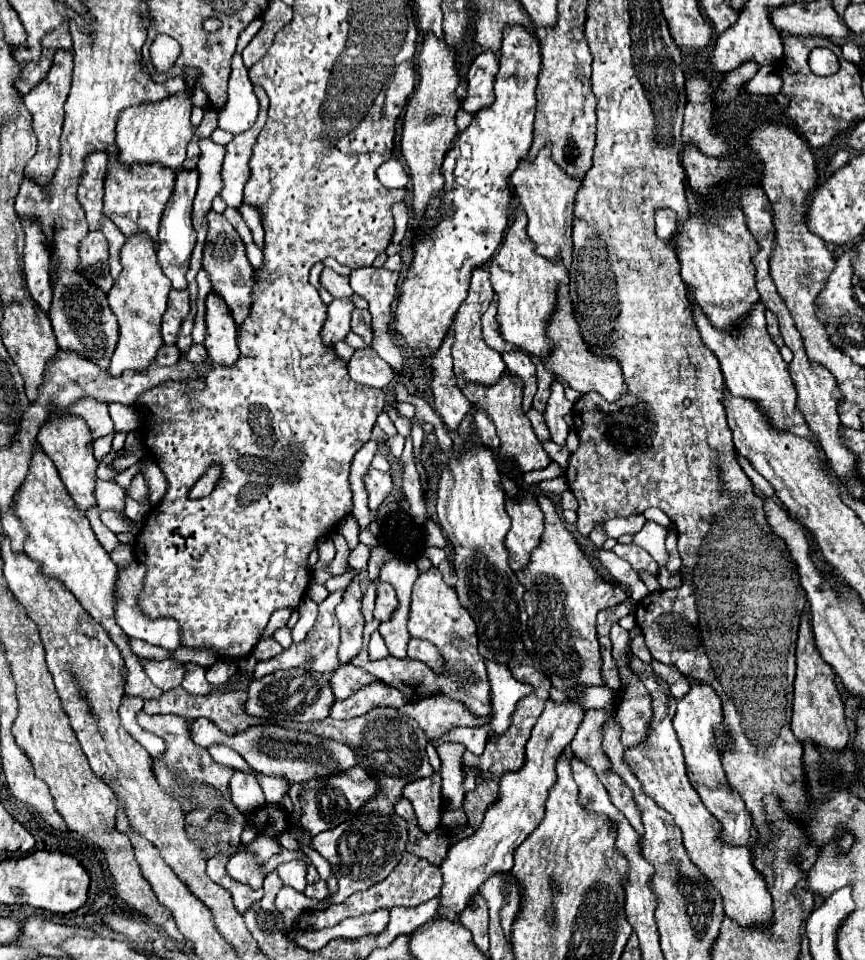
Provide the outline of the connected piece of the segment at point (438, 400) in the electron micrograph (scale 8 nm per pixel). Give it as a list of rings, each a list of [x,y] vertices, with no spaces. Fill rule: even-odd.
[[[452,330],[444,338],[442,346],[432,358],[434,378],[432,378],[432,392],[434,392],[434,410],[440,414],[448,430],[456,430],[462,418],[466,416],[470,402],[462,394],[462,390],[456,386],[456,376],[452,372]]]

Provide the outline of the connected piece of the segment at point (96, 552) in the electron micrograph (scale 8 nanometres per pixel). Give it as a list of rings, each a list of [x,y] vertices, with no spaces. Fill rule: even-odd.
[[[38,442],[32,450],[28,476],[14,494],[14,514],[26,530],[24,552],[32,560],[42,564],[42,572],[46,576],[58,578],[66,584],[66,588],[76,596],[82,608],[108,632],[112,642],[122,652],[126,660],[126,694],[140,696],[144,700],[160,696],[162,690],[148,680],[144,668],[140,668],[138,656],[128,648],[128,638],[114,620],[112,588],[116,586],[118,566],[110,560],[110,554],[104,548],[100,548],[100,542],[96,540],[88,518],[76,508],[74,500],[68,496],[52,460],[42,452]]]

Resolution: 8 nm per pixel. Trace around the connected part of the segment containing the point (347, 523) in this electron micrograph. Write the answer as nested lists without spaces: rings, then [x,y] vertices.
[[[346,516],[346,518],[340,522],[338,532],[346,538],[346,542],[348,542],[348,546],[350,546],[350,548],[356,548],[356,546],[358,546],[360,526],[358,526],[358,522],[356,522],[356,518],[354,518],[354,516]]]

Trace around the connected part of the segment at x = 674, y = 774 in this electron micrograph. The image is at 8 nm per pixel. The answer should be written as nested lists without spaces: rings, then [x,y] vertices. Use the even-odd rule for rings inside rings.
[[[632,656],[628,666],[632,668],[632,672],[636,672],[636,676],[642,680],[646,690],[650,692],[654,716],[650,720],[650,732],[646,740],[624,752],[626,764],[632,768],[634,776],[640,780],[642,790],[650,798],[654,798],[656,804],[674,818],[674,824],[682,830],[684,848],[690,860],[708,876],[714,888],[722,894],[726,914],[742,926],[752,926],[752,924],[758,924],[762,928],[768,926],[772,920],[772,896],[768,892],[764,878],[756,872],[756,868],[750,862],[748,846],[730,846],[722,842],[720,838],[722,828],[718,820],[706,810],[706,806],[702,804],[702,800],[696,796],[694,788],[688,782],[682,748],[672,728],[672,718],[676,712],[676,698],[670,694],[668,684],[658,674],[654,674],[650,664]]]

